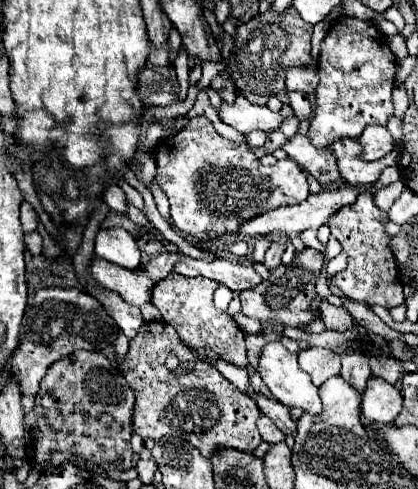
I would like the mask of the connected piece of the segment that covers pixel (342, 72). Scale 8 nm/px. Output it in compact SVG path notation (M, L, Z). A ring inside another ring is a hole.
M341 17L321 43L317 65L319 87L315 91L315 117L309 139L315 147L327 147L337 139L359 139L367 125L385 125L393 115L391 89L395 83L395 55L387 47L385 35L369 21Z

